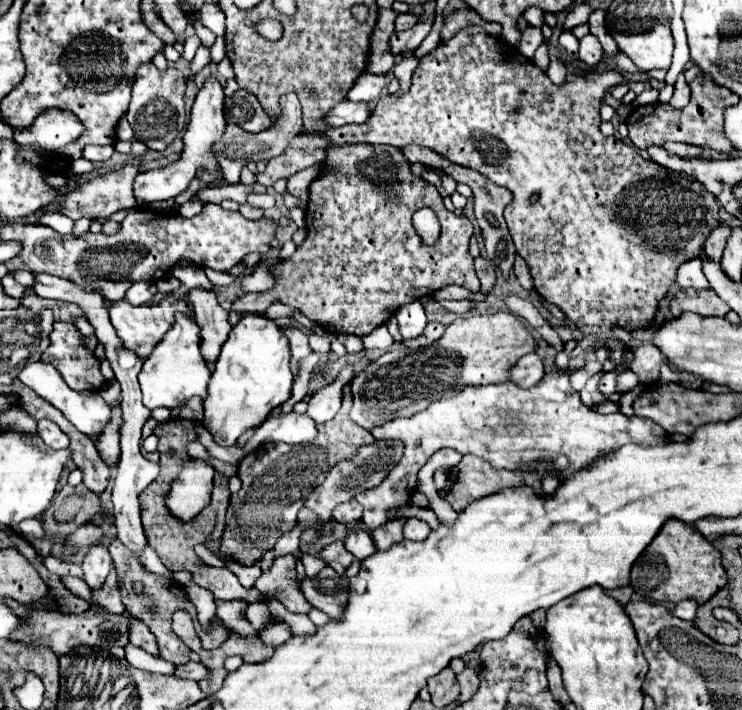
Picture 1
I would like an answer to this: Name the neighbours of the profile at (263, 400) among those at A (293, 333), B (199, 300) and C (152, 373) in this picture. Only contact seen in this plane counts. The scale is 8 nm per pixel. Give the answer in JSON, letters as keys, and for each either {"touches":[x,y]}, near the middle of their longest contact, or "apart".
{"A":{"touches":[288,345]},"B":{"touches":[221,347]},"C":{"touches":[207,384]}}

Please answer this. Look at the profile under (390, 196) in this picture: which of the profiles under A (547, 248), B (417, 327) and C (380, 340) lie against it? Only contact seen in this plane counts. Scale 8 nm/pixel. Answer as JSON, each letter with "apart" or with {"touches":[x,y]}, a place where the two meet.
{"A":{"touches":[359,143]},"B":{"touches":[405,304]},"C":{"touches":[373,329]}}

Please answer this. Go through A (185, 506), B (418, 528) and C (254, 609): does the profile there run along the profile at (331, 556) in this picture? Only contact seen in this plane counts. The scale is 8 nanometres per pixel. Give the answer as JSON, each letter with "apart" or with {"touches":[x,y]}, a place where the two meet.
{"A":"apart","B":"apart","C":"apart"}

